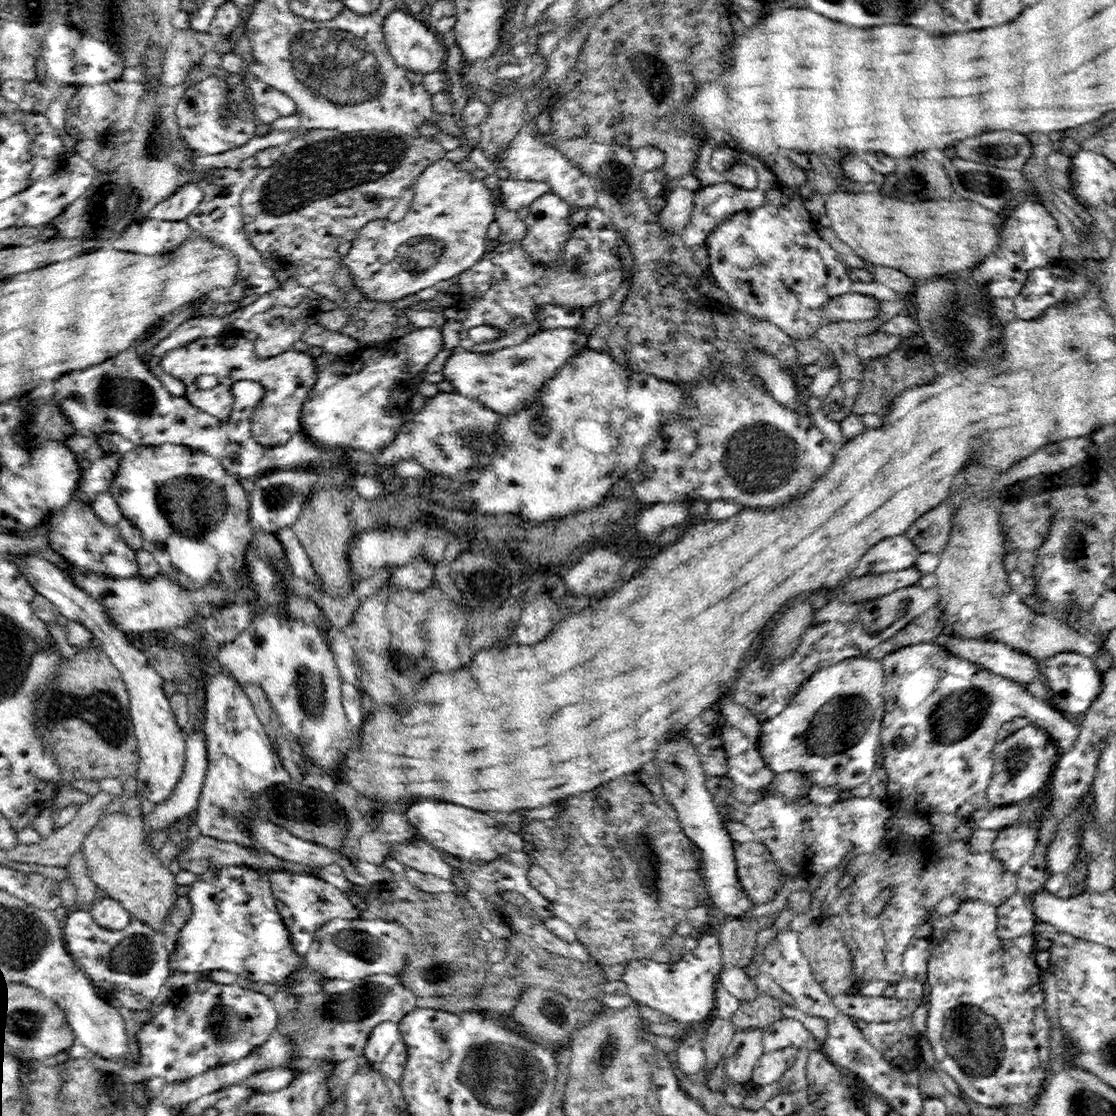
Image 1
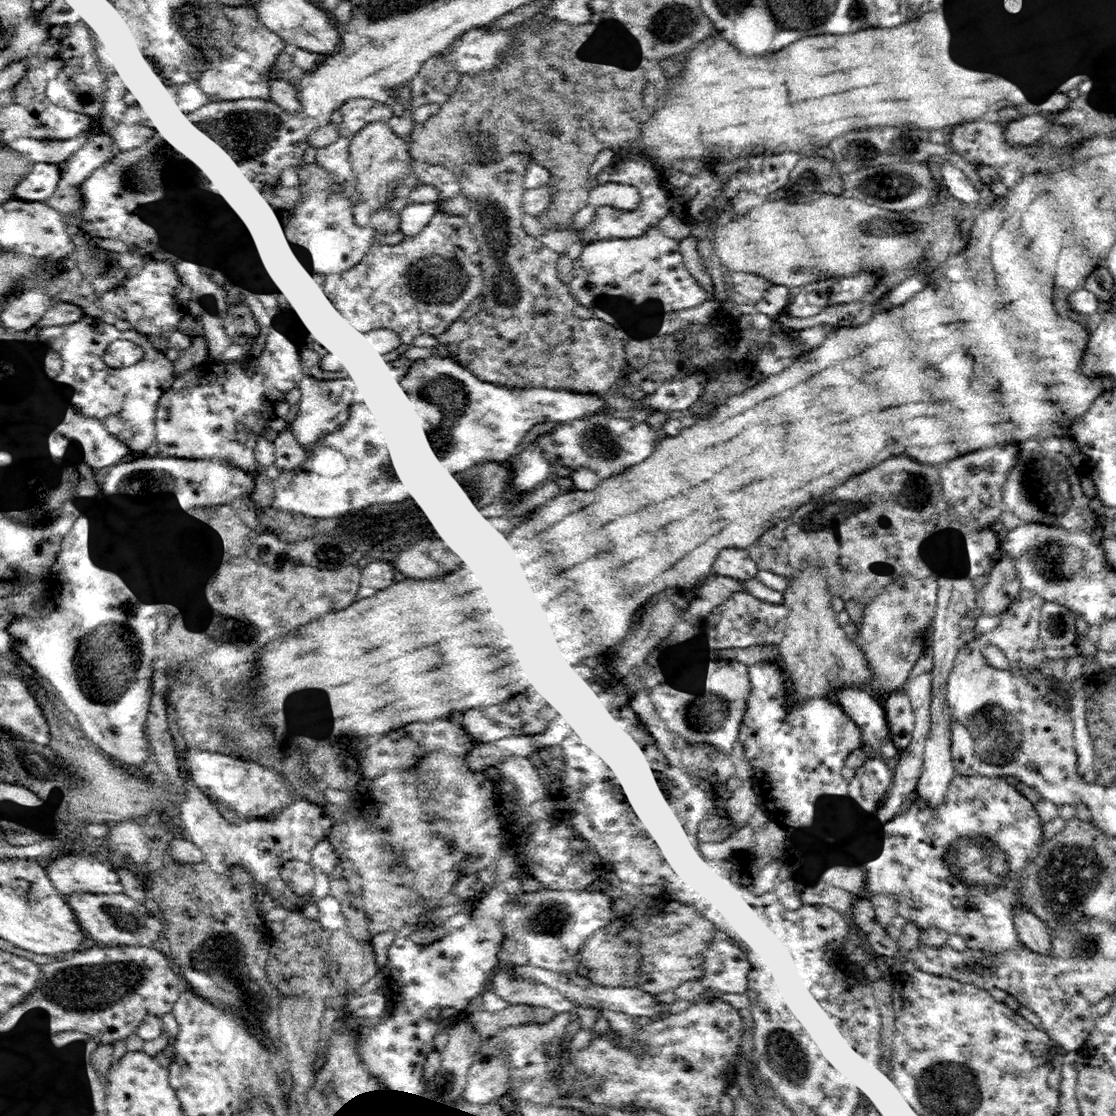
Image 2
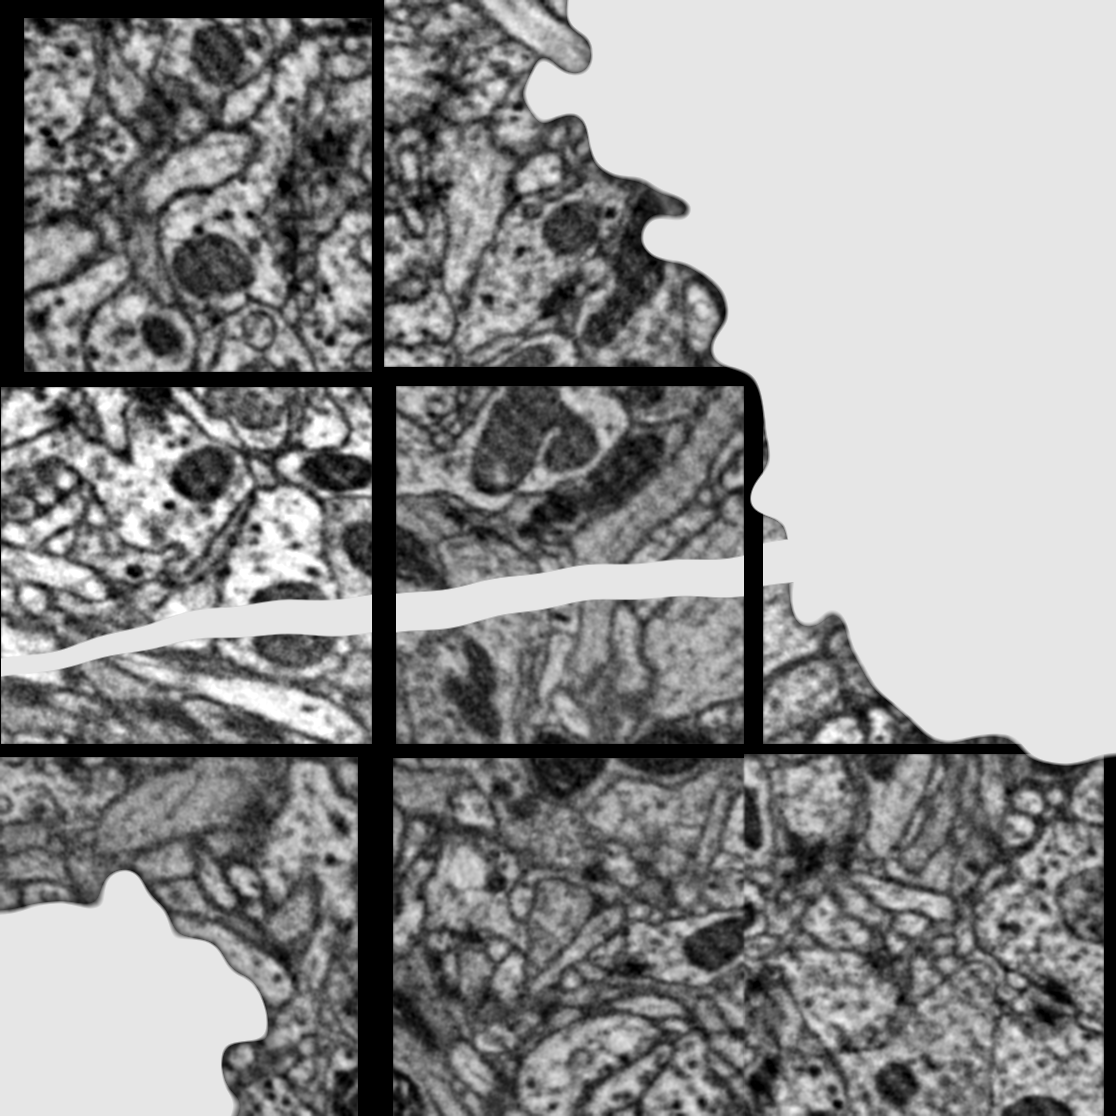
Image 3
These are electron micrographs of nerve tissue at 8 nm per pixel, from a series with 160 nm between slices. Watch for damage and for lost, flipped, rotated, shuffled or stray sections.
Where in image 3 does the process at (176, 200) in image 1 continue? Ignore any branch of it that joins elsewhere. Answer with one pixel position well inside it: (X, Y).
(242, 104)

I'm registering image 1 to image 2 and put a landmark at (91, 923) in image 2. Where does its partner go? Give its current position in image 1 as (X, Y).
(322, 949)

